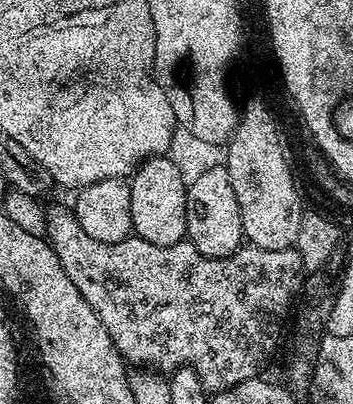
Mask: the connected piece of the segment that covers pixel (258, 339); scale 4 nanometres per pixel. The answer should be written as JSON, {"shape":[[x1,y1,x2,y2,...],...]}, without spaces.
{"shape":[[46,205,44,213,47,241,53,247,53,251,59,256,59,264,63,264,63,272,67,272,67,276,71,276,71,284,75,284,75,288,79,288,79,292,83,292,83,300,87,300,87,304,91,304,91,308,99,316,99,320,103,320,103,328,107,328,115,348,121,353,126,363,133,365,134,362,137,365,134,367,148,368,153,372,172,372,181,366,191,366,193,371,199,376,201,383,206,386,207,380,209,380,209,370,213,370,213,372,219,370,219,374,223,374,223,364,217,364,211,358,225,356,223,352,249,352,247,372,245,374,250,374,253,378,258,377,257,367,265,362,265,354,269,354,269,346,273,346,273,336,277,338,277,324,269,322,271,316,267,316,271,312,277,312,275,306,271,306,271,280,277,280,279,258,291,258,291,248,287,250,272,250,271,248,259,248,258,246,242,244,230,258,208,258,203,256,203,252,199,252,199,248,195,248,195,244,191,244,187,240,176,242,170,246,160,246,159,244,151,244,142,238,130,236,124,238,122,242,103,244,99,240,91,240,91,236,87,236,87,232,83,232,79,220,73,215,73,211,68,205]]}

